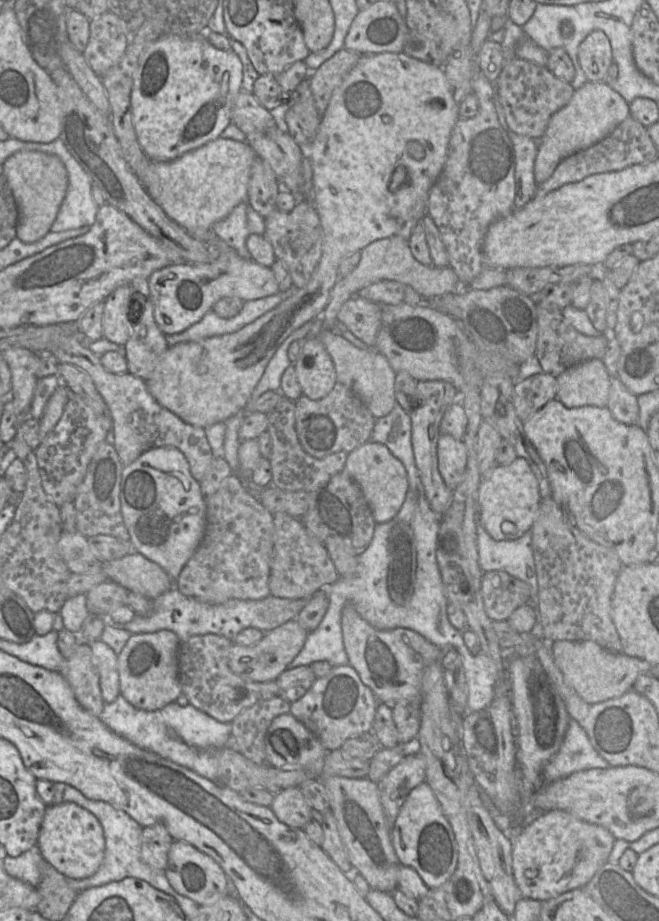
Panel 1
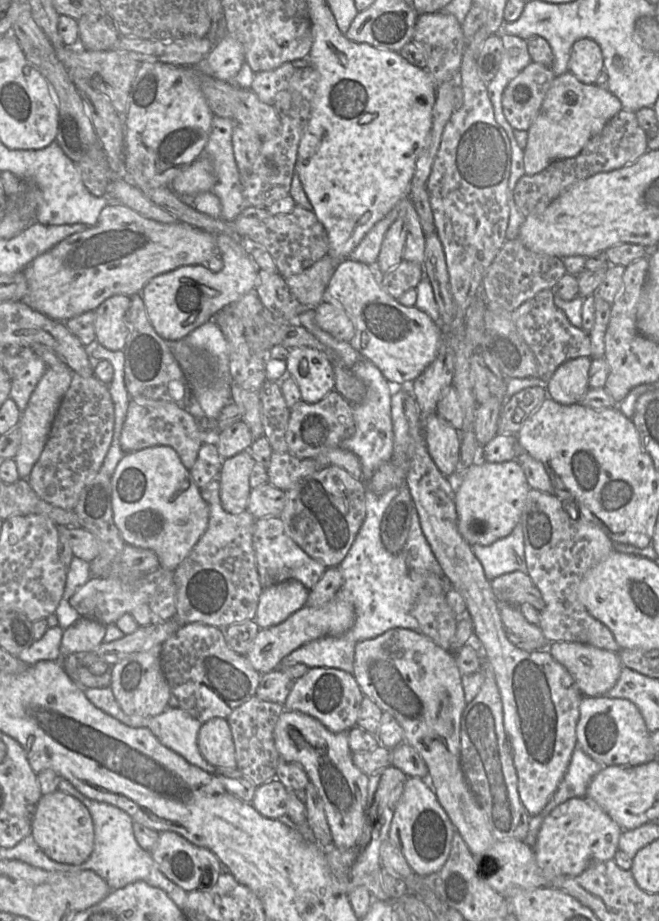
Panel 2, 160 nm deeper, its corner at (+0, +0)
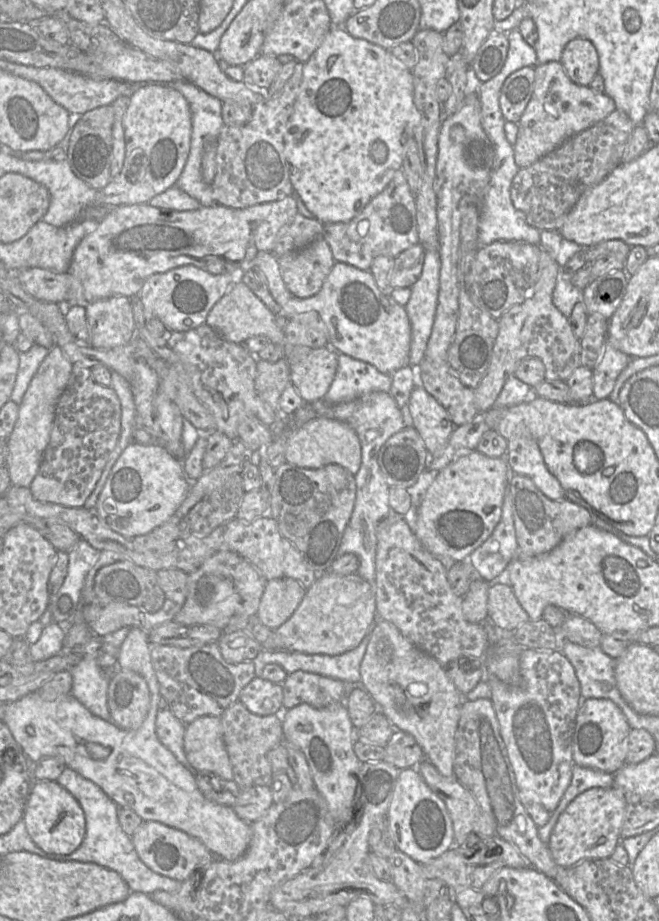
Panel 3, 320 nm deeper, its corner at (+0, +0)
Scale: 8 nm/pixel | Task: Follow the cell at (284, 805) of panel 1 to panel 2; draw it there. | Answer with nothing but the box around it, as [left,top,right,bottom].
[251,779,288,819]

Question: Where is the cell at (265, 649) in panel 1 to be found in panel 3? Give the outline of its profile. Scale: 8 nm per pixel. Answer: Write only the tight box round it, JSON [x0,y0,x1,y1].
[275,571,376,655]

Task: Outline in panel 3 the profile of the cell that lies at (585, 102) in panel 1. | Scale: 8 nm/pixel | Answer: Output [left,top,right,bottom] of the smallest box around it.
[514,62,616,168]

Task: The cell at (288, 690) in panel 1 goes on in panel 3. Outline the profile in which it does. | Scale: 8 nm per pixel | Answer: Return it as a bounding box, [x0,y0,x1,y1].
[239,676,283,716]

